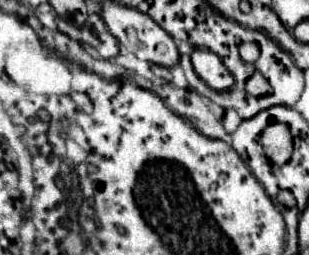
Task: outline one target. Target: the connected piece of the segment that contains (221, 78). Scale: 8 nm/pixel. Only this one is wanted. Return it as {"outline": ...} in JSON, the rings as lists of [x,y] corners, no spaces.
{"outline":[[[194,49],[192,65],[194,65],[196,73],[202,77],[202,81],[208,83],[208,87],[212,87],[214,91],[232,89],[234,77],[232,77],[232,73],[228,73],[228,69],[224,67],[224,63],[220,61],[220,57],[216,53]]]}

